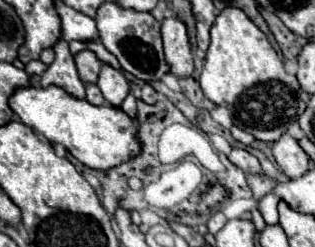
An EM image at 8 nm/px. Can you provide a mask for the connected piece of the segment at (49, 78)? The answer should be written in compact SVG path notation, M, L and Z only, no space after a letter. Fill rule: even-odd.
M59 40L55 46L55 60L53 64L43 72L41 76L41 86L47 88L51 84L63 88L67 94L75 96L75 98L85 98L85 84L81 82L77 68L75 68L75 60L73 54L69 52L69 46L65 40Z

